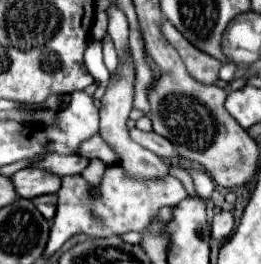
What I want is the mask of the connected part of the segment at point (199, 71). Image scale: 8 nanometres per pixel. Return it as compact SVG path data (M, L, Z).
M167 20L161 22L161 34L177 48L181 60L187 66L187 72L195 80L199 80L203 84L215 84L217 82L217 72L221 68L219 60L207 56L205 52L201 52L193 44L189 44L183 38L183 34L179 34L179 30L175 30L175 26L171 26L171 22L167 22Z

